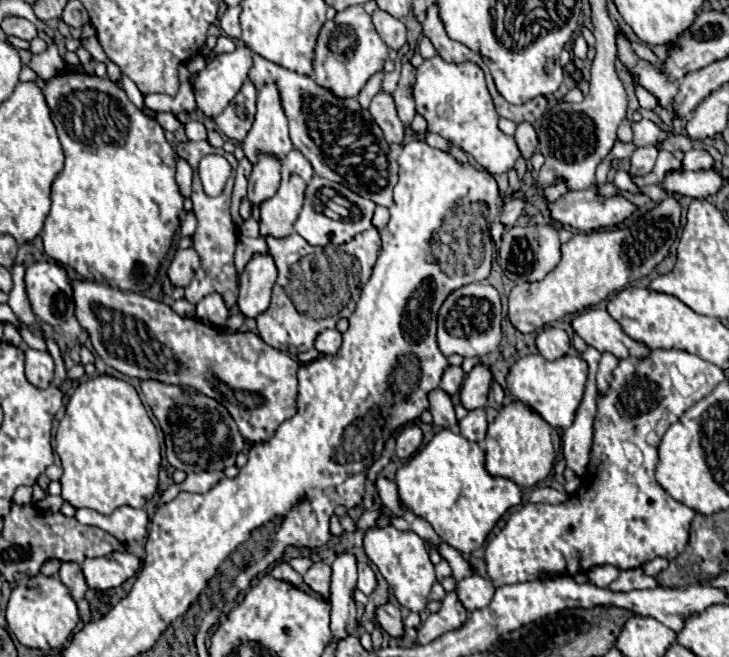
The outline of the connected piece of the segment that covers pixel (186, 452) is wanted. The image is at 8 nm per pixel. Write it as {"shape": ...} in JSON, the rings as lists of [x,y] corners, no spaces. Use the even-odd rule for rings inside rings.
{"shape":[[[143,380],[141,390],[165,434],[165,454],[173,468],[191,474],[233,466],[235,456],[245,448],[245,438],[227,408],[193,388],[161,384],[159,380]]]}

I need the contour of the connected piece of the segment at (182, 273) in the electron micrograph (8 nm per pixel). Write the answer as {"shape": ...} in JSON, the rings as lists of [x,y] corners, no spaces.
{"shape":[[[193,248],[177,249],[173,262],[169,264],[167,276],[173,286],[187,286],[200,266],[200,258]]]}

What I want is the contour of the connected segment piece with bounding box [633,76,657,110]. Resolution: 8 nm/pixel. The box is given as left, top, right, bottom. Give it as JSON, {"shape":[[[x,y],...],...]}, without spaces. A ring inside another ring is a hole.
{"shape":[[[633,76],[633,86],[635,86],[635,94],[637,94],[639,104],[647,110],[653,110],[657,106],[657,98],[651,92],[647,92],[645,88],[641,88],[641,84],[637,84],[637,76]]]}

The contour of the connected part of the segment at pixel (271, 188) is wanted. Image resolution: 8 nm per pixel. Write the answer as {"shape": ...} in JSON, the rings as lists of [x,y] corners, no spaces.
{"shape":[[[259,154],[257,162],[253,164],[253,172],[249,176],[249,202],[261,204],[263,200],[271,198],[281,182],[281,160],[273,154]]]}

